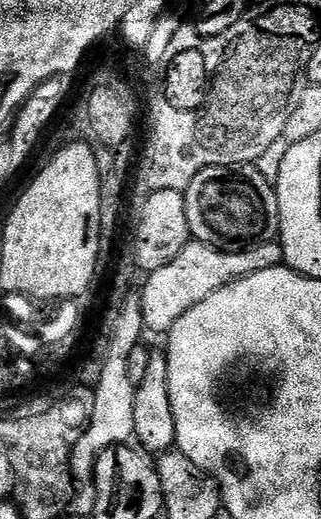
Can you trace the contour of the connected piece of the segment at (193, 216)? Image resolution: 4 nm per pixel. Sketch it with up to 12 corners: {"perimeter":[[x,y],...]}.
{"perimeter":[[254,166],[201,169],[185,192],[192,240],[279,237],[279,199]]}

